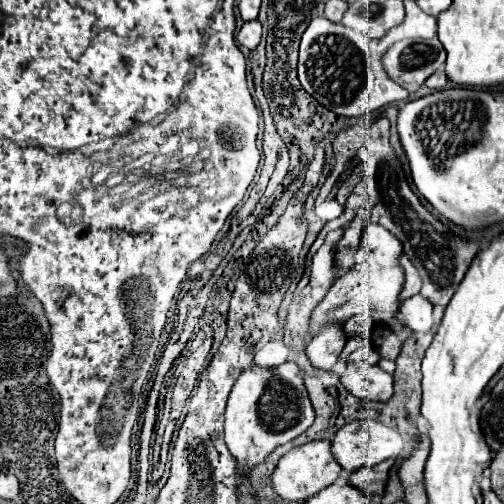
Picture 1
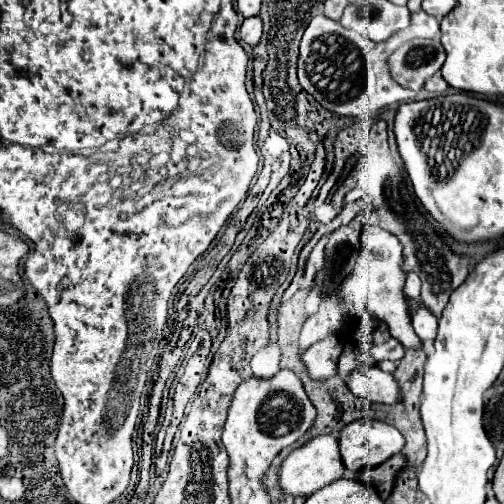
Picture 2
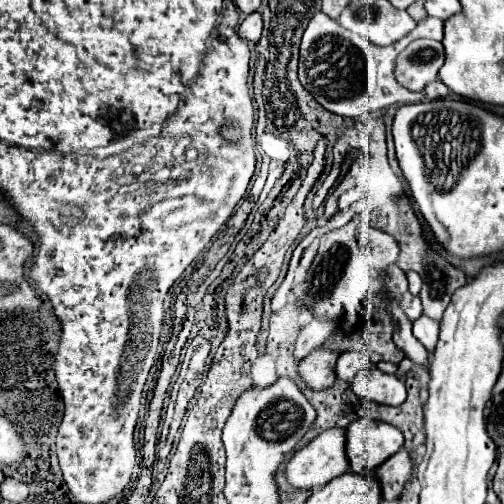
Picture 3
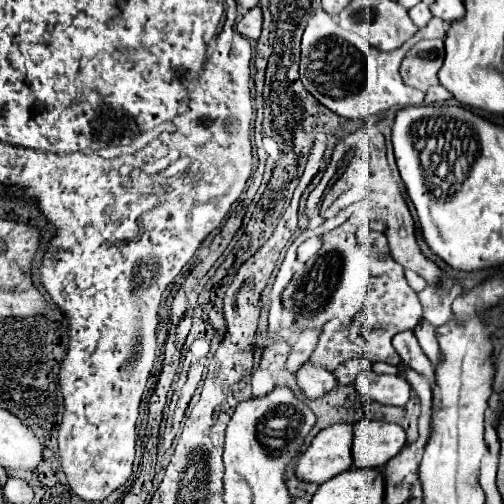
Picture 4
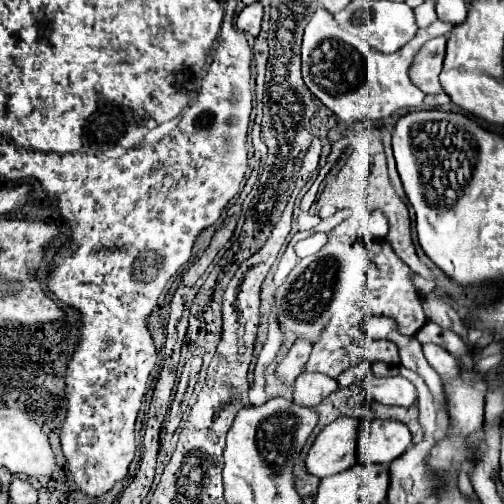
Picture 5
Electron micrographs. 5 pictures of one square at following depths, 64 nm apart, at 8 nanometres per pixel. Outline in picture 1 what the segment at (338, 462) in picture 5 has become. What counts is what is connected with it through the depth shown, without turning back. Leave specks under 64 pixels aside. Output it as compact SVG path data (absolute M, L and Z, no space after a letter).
M312 440L304 446L292 448L278 464L278 468L272 474L272 486L276 490L276 494L284 500L298 500L304 502L310 496L314 496L316 492L320 492L322 488L334 484L340 476L340 466L336 464L336 458L332 456L332 446L330 440Z

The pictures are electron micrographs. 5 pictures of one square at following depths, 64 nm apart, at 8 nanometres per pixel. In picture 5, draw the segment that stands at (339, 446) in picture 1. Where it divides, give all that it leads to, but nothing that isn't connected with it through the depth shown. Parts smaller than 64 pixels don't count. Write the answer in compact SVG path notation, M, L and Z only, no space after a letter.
M364 420L358 432L358 460L364 464L390 464L412 444L406 424L398 420Z

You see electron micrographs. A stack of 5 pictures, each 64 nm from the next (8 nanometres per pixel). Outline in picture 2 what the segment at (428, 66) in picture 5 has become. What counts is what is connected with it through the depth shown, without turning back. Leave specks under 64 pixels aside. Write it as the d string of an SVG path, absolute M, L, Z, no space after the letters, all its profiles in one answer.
M410 40L402 44L390 58L392 78L414 92L418 92L428 78L432 78L444 64L446 52L440 40Z

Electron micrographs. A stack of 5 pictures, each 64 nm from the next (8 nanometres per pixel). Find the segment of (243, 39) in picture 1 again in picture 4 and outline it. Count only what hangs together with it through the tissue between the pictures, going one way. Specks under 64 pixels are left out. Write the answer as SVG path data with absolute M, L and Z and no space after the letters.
M254 6L254 8L246 10L242 20L238 22L238 32L246 38L258 40L260 28L262 28L262 10L260 10L260 6Z

